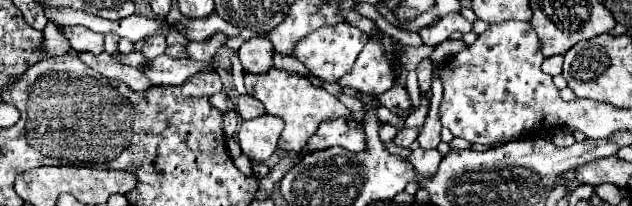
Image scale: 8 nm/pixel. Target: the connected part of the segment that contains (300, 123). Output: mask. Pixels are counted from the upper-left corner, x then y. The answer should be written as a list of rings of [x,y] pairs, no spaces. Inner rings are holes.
[[[274,67],[266,75],[244,73],[244,81],[246,81],[248,95],[262,101],[270,115],[276,115],[276,117],[284,119],[286,127],[284,127],[284,131],[280,135],[280,141],[278,141],[278,147],[284,149],[284,151],[302,151],[308,137],[316,131],[316,125],[322,119],[348,117],[350,115],[350,109],[346,109],[344,103],[340,103],[324,87],[314,87],[312,81],[308,77],[302,77],[302,75],[280,71],[280,69]]]

